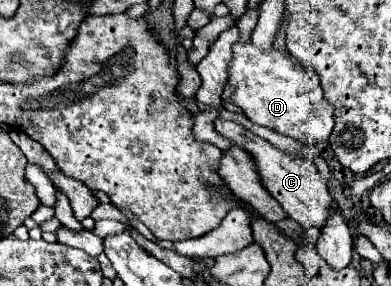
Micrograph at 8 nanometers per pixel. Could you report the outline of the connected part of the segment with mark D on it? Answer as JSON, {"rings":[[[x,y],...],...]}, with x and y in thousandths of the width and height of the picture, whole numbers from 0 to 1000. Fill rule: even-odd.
{"rings":[[[645,147],[624,161],[593,161],[598,203],[588,231],[583,294],[598,301],[593,357],[660,441],[706,455],[711,469],[767,490],[772,503],[813,503],[844,483],[854,413],[844,364],[834,364],[813,259],[788,259],[777,238],[757,238],[711,175],[670,182]]]}

